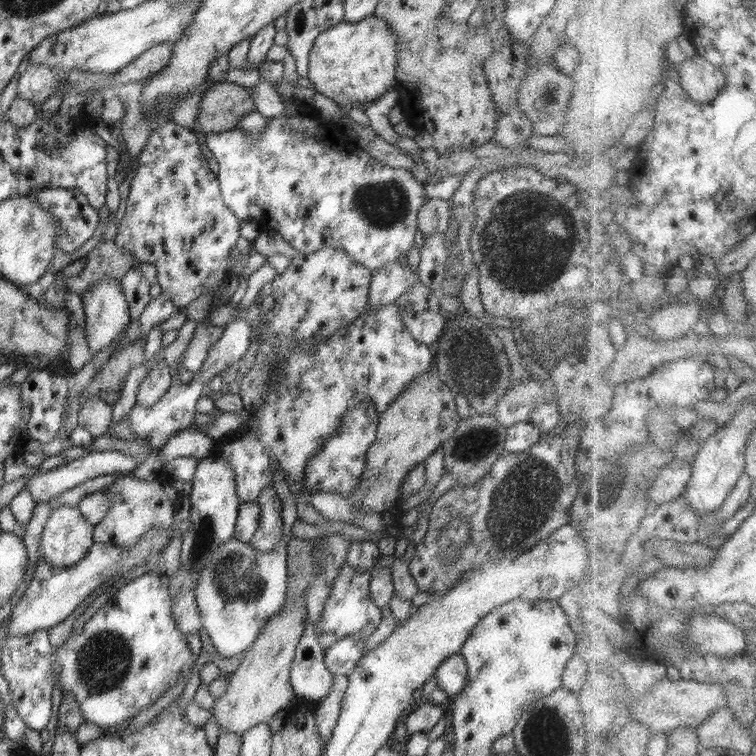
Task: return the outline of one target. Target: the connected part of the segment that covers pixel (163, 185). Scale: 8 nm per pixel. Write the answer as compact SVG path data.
M173 120L162 122L148 135L139 158L130 193L125 200L125 211L117 228L115 245L129 250L136 263L155 264L158 272L156 282L162 288L161 294L170 298L177 309L182 309L203 294L215 292L229 278L229 256L240 240L242 222L223 201L218 179L208 167L193 129Z

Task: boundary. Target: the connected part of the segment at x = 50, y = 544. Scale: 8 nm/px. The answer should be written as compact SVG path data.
M62 505L49 514L39 551L52 568L70 567L82 560L93 543L93 525L77 508Z

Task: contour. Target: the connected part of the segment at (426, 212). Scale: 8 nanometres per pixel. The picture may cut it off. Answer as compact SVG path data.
M440 198L427 199L417 214L417 229L423 236L433 234L444 234L450 225L451 220L451 200Z

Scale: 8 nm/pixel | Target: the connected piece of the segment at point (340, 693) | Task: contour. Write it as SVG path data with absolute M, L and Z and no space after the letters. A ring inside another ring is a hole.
M332 674L332 690L328 696L322 697L315 710L315 720L319 737L324 742L324 747L331 737L337 718L341 711L342 699L348 687L348 677Z

